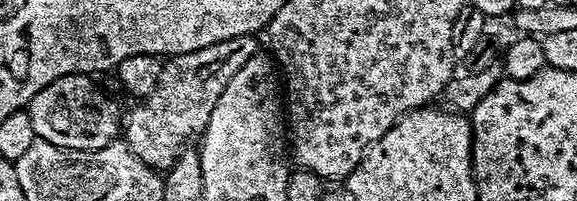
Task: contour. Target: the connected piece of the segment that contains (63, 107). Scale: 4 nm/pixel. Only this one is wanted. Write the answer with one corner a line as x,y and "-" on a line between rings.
90,76
66,77
41,91
25,110
29,123
33,123
36,142
52,145
54,149
67,149
70,153
89,153
116,140
119,113
115,105
94,85

